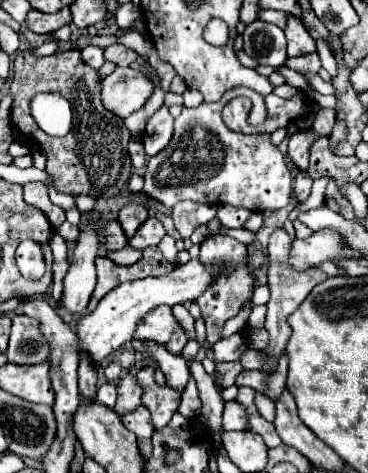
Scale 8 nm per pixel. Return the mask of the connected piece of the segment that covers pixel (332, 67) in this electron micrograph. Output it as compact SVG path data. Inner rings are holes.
M316 39L316 49L318 49L318 55L320 55L320 59L322 59L322 67L324 67L332 77L336 77L336 75L338 75L338 63L336 63L334 55L328 51L326 43L318 43L318 39Z

